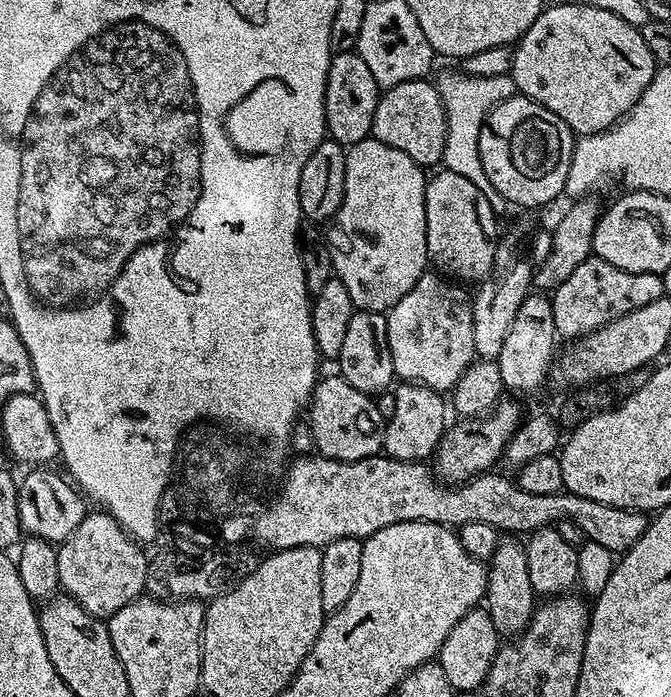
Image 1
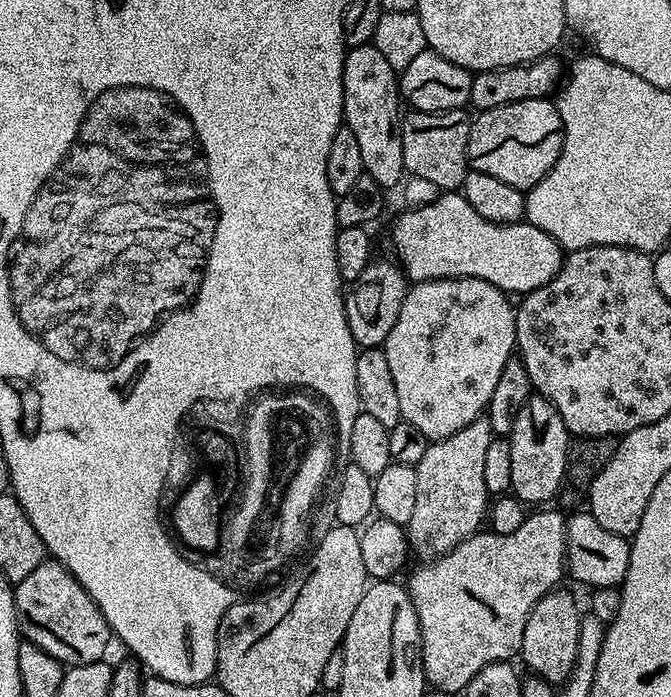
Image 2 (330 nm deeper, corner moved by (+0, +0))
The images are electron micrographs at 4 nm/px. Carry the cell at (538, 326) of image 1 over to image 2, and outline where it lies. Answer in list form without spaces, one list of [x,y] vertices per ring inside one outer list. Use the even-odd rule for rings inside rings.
[[[539,394],[529,395],[528,401],[520,407],[514,418],[511,436],[507,437],[510,446],[510,478],[512,479],[511,491],[517,500],[525,505],[544,506],[548,499],[555,497],[565,483],[564,471],[568,461],[568,446],[570,433],[568,427],[562,422],[558,410],[554,405]]]

